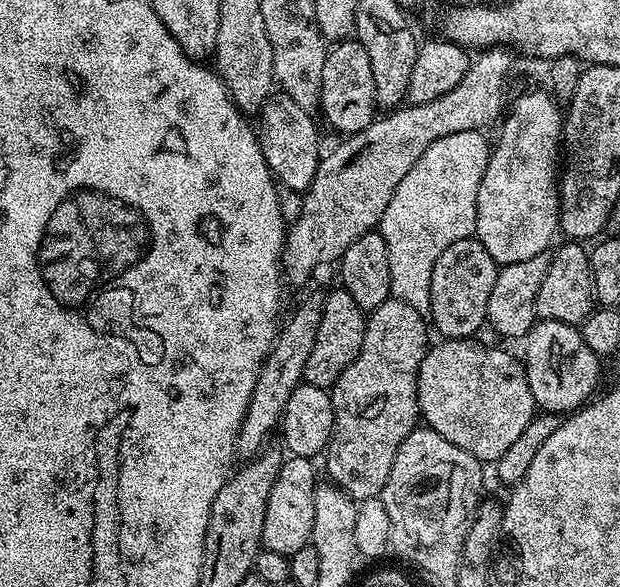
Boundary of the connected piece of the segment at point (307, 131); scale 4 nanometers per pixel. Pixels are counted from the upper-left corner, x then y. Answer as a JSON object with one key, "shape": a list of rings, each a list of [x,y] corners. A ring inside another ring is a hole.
{"shape":[[[272,95],[259,110],[257,120],[259,146],[276,182],[287,191],[306,191],[313,183],[313,175],[317,175],[321,156],[319,129],[315,126],[316,118],[297,107],[297,103],[293,103],[291,97]]]}

